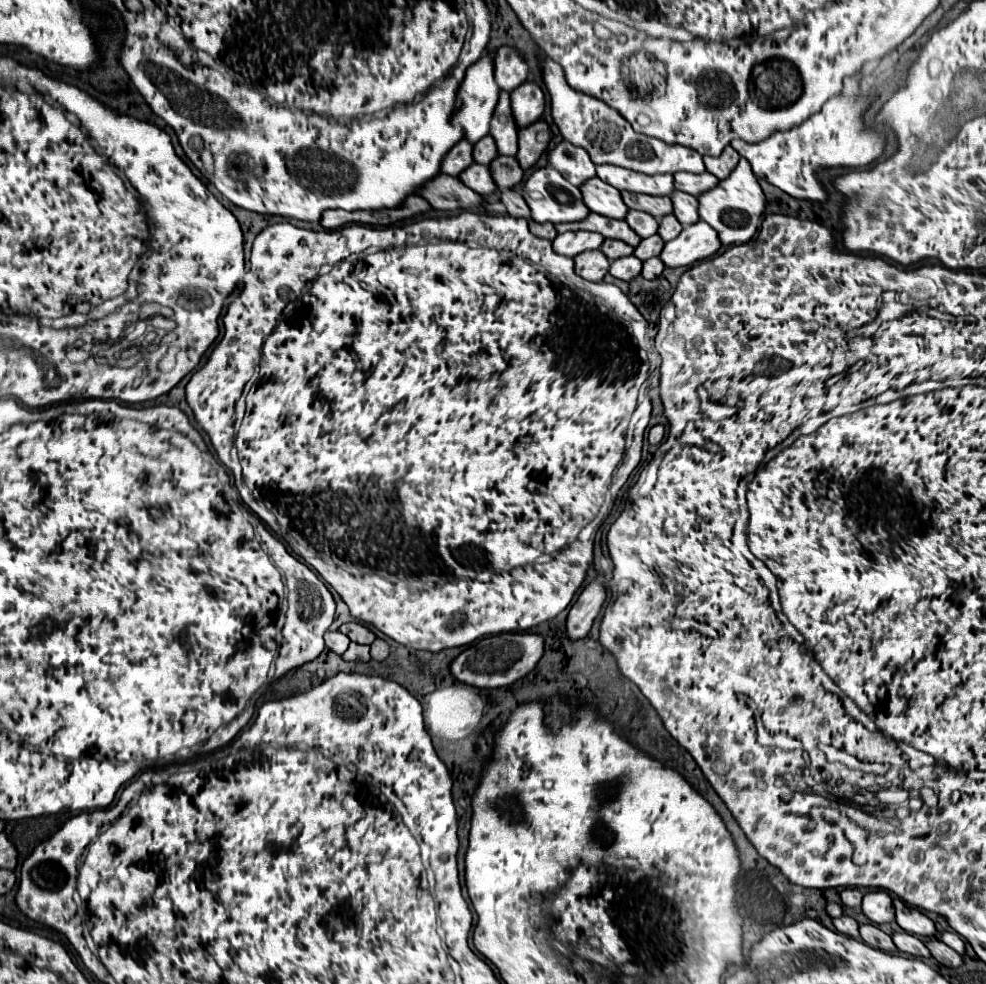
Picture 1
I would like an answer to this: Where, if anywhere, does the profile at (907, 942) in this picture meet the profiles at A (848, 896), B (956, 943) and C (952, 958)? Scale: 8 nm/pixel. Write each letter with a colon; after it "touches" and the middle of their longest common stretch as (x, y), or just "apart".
A: apart
B: apart
C: touches (927, 947)

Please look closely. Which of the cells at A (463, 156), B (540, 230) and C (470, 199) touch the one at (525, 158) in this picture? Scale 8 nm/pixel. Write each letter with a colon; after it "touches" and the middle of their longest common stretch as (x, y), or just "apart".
A: apart
B: apart
C: apart

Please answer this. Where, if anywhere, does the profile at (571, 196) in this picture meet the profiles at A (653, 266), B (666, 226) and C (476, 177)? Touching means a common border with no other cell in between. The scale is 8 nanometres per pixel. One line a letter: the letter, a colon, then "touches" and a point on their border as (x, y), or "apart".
A: apart
B: apart
C: apart

